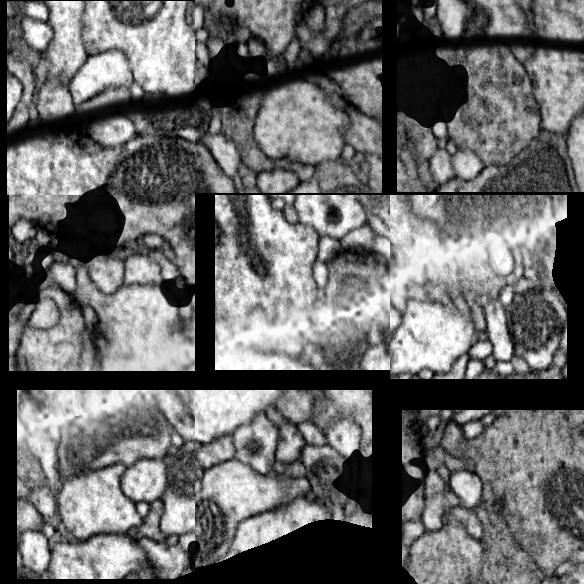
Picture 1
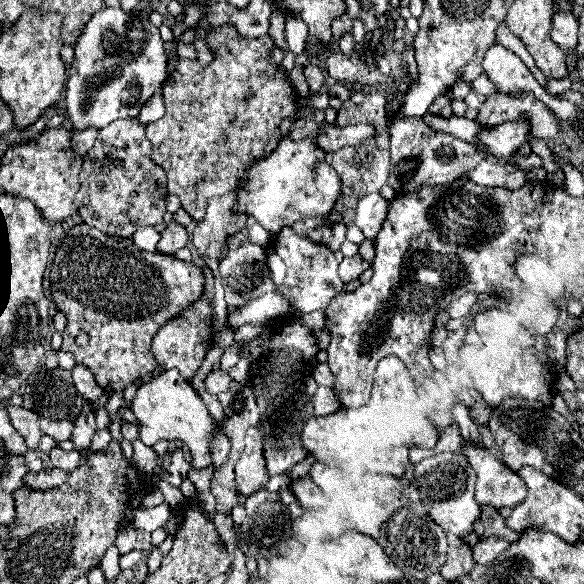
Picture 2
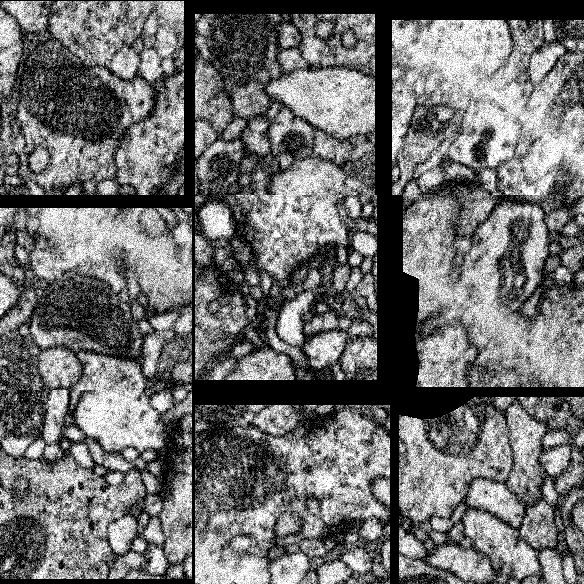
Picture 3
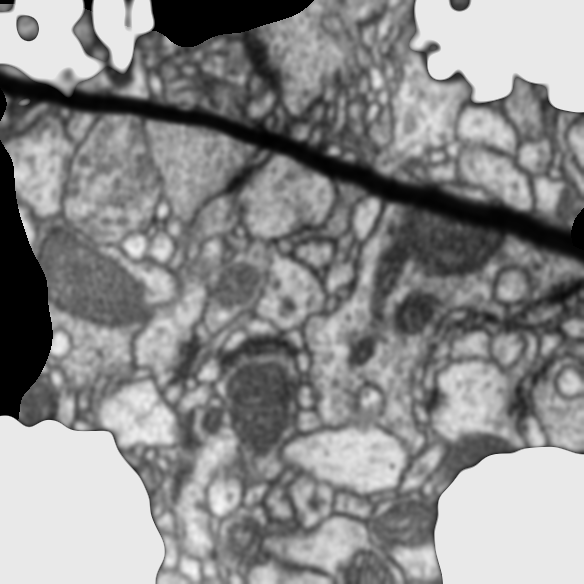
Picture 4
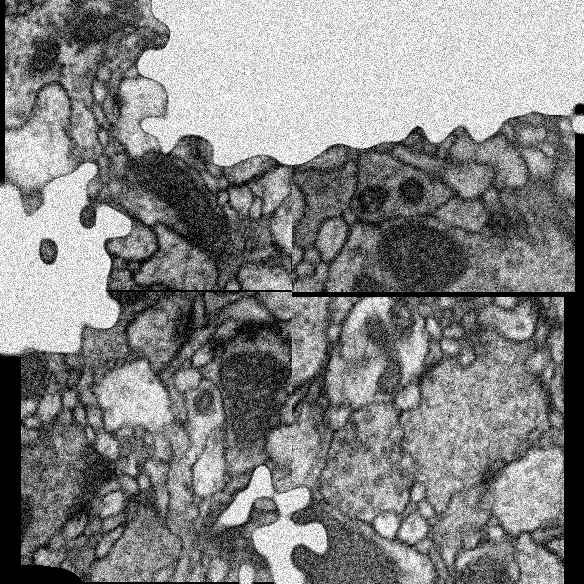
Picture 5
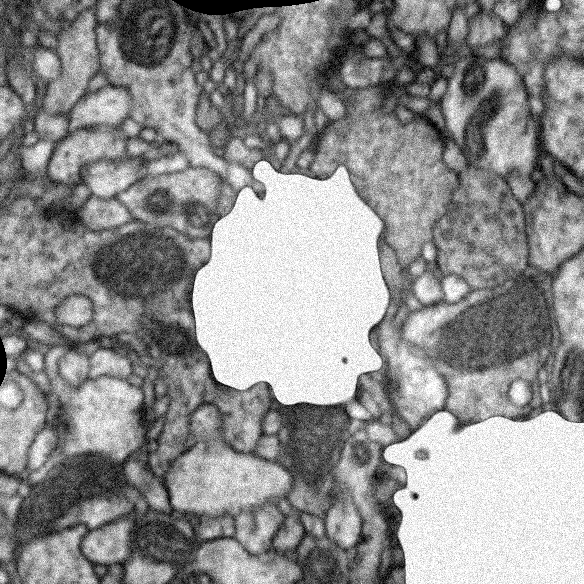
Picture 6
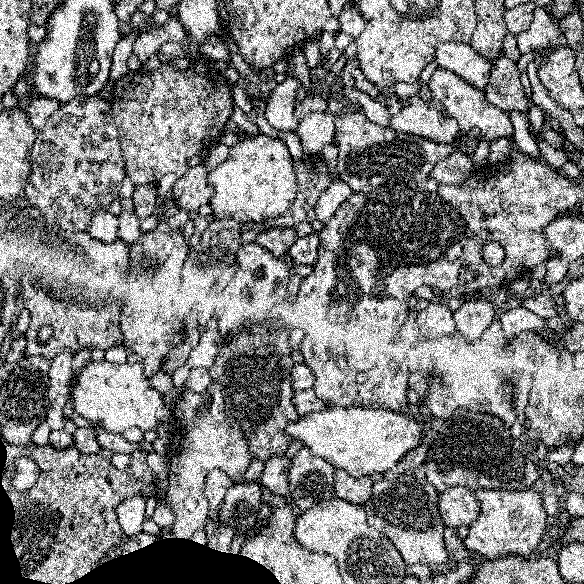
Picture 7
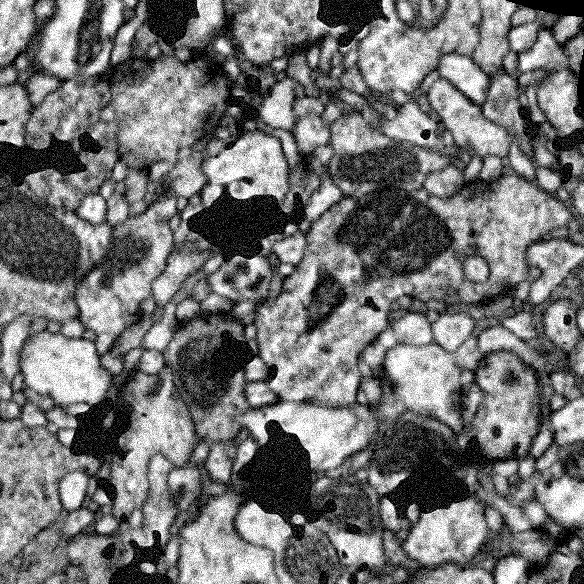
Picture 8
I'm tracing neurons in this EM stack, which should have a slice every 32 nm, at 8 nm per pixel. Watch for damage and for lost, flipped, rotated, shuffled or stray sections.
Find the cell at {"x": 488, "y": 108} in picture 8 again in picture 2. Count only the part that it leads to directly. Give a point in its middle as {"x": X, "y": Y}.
{"x": 555, "y": 87}

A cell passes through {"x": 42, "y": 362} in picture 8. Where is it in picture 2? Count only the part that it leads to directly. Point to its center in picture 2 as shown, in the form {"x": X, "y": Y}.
{"x": 168, "y": 408}

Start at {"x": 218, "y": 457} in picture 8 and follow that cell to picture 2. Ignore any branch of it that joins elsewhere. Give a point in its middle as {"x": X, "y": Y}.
{"x": 308, "y": 495}

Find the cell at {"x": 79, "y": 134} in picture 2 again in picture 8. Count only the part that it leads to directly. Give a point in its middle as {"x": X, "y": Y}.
{"x": 42, "y": 83}

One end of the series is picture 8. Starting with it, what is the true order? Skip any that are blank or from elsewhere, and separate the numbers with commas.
8, 7, 3, 1, 4, 6, 5, 2

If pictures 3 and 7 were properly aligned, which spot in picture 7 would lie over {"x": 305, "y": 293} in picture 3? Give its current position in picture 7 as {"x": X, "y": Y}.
{"x": 293, "y": 77}

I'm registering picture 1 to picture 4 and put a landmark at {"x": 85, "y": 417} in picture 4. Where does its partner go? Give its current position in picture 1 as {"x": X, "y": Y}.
{"x": 478, "y": 338}

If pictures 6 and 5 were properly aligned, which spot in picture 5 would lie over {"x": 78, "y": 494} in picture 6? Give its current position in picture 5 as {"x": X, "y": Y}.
{"x": 169, "y": 194}

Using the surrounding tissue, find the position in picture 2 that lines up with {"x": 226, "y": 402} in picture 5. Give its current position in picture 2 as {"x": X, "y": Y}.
{"x": 260, "y": 400}

